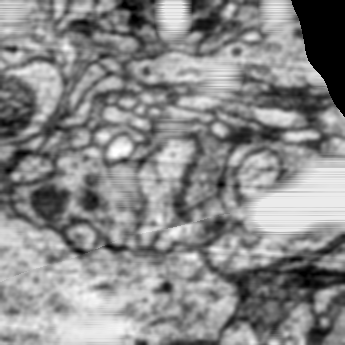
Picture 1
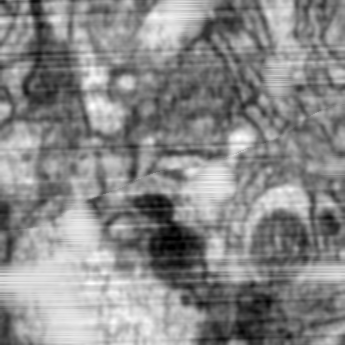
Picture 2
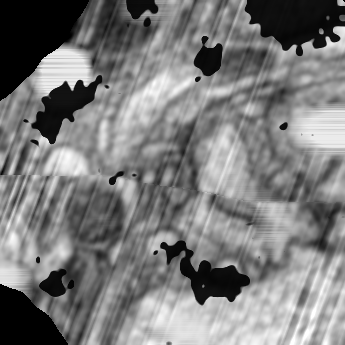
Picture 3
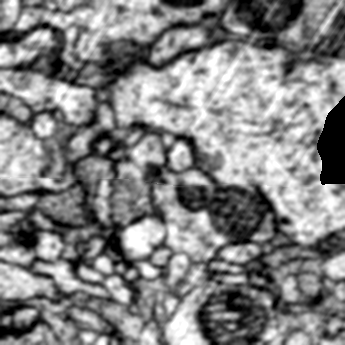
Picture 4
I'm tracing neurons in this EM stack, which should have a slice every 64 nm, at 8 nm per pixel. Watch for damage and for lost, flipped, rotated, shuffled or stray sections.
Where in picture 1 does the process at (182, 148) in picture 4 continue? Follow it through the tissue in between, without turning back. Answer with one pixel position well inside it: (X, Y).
(84, 237)

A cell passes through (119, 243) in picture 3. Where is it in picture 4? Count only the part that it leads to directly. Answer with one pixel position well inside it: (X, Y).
(217, 265)

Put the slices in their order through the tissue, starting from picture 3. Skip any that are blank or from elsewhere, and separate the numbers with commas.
3, 1, 2, 4

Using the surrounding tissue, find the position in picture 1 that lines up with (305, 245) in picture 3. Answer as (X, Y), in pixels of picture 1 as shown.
(191, 245)

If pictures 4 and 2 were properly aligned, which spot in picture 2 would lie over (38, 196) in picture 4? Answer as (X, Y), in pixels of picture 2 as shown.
(194, 38)

